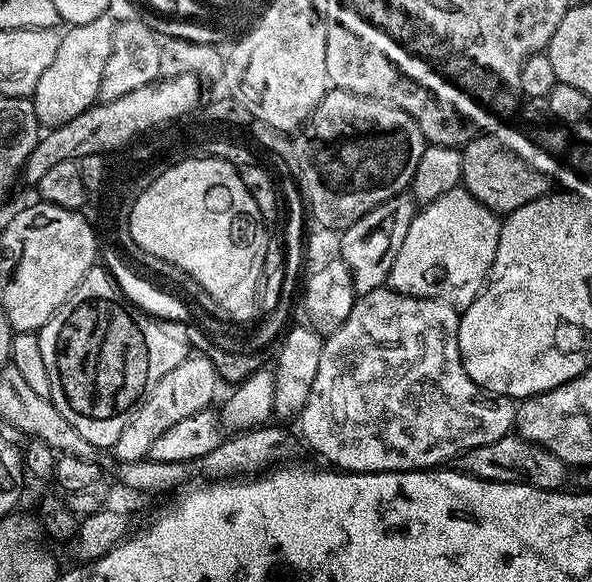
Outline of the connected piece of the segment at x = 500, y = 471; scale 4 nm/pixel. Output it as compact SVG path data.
M510 433L491 441L491 445L479 445L464 452L459 459L460 470L467 475L492 483L522 483L544 491L560 491L566 486L571 468L555 453L527 441L523 436Z

